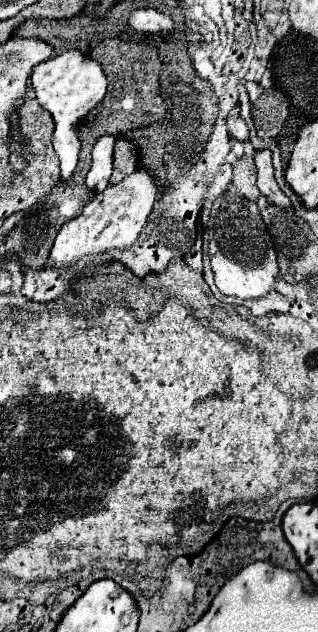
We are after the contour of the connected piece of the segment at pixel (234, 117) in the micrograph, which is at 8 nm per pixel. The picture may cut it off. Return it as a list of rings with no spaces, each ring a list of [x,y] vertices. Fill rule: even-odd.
[[[234,106],[234,108],[230,110],[230,114],[228,114],[228,132],[230,132],[232,138],[236,138],[236,140],[240,140],[240,142],[248,140],[248,128],[246,128],[244,120],[240,118],[240,112],[238,112],[236,106]]]

